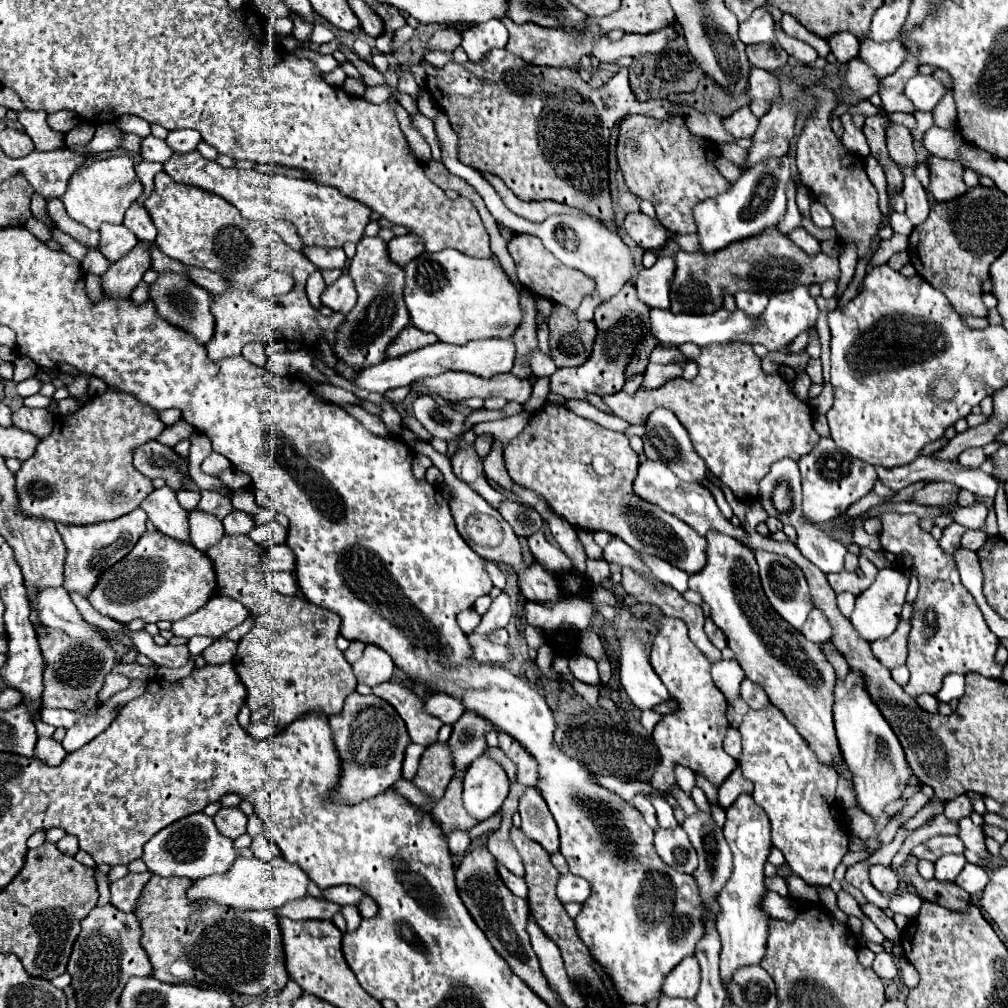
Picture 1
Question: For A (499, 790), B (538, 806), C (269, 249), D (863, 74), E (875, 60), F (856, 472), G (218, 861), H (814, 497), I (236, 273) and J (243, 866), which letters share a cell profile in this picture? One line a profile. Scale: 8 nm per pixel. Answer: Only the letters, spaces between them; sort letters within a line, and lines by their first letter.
A
B
C I
D
E
F H
G
J

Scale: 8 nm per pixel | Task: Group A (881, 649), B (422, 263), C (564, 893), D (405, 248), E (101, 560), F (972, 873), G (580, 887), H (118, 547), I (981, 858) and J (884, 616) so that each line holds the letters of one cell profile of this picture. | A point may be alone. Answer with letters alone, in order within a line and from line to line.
A
B
C G
D
E H
F
I
J

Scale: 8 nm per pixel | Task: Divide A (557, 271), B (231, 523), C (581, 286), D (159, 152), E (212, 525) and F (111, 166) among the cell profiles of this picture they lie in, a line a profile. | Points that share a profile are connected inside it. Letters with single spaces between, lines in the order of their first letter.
A C
B
D
E
F

